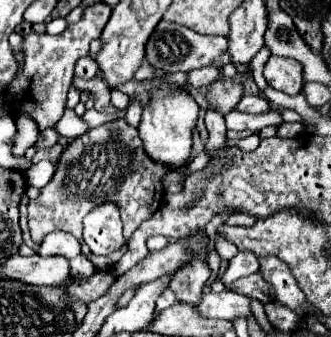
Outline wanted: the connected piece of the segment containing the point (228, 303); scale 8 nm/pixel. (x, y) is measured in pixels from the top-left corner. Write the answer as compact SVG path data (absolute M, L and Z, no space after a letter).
M219 291L219 293L203 293L201 301L195 305L197 311L205 317L227 319L233 321L235 317L247 317L251 313L249 297L239 295L235 291Z

